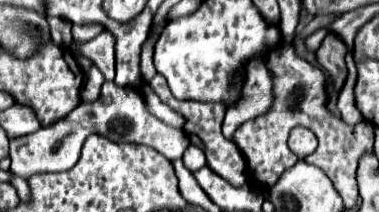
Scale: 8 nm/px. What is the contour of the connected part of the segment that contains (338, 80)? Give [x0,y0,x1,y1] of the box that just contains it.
[317,31,347,91]

